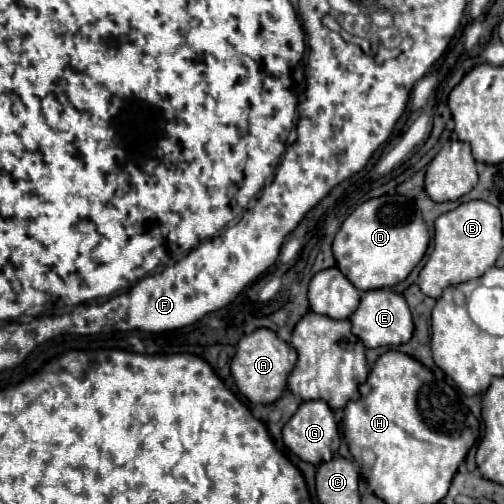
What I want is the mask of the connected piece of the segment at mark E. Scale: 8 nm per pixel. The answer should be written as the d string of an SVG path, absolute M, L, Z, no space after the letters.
M388 288L366 292L362 296L362 300L360 300L360 306L350 316L350 322L352 322L354 336L358 336L364 342L366 348L406 344L412 338L412 332L414 332L412 314L410 314L410 308L408 308L404 296L396 294L396 292L388 290Z

